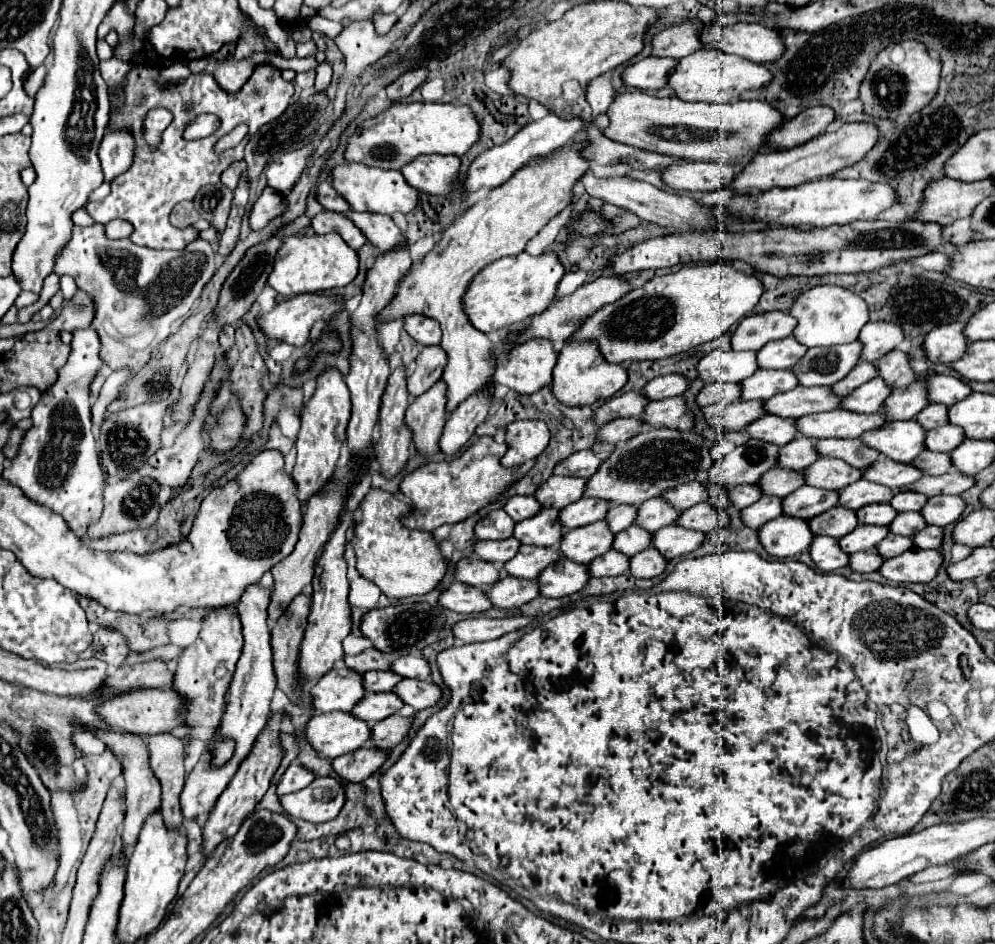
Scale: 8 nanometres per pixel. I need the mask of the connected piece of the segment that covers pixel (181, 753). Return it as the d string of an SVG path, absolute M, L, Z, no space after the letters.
M171 732L147 736L147 752L151 758L151 768L163 786L161 794L161 814L169 828L181 826L181 804L179 794L185 784L185 746L183 738L173 736Z

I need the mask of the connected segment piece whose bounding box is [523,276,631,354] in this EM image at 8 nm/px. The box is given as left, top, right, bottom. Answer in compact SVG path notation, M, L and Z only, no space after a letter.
M601 276L589 284L583 284L579 286L573 294L569 296L563 296L563 298L557 298L543 314L539 316L533 316L531 322L527 322L527 334L523 334L523 340L527 342L527 338L549 338L549 340L563 340L563 341L554 341L553 348L558 354L563 346L565 345L565 340L569 336L573 336L575 330L579 330L579 326L589 318L593 316L599 308L603 308L605 304L611 304L615 302L617 298L625 296L627 292L631 290L629 282L621 276Z

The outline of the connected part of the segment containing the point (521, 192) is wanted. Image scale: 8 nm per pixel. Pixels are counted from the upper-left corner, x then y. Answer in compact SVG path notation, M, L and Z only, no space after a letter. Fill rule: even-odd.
M575 140L565 148L559 148L537 162L529 162L517 170L503 186L491 190L487 200L475 202L457 222L453 222L445 232L441 242L427 254L419 268L409 270L399 286L399 298L391 302L383 320L395 320L407 314L423 314L435 318L441 324L443 340L441 346L447 350L449 364L443 372L447 382L447 410L455 410L473 392L479 392L485 384L491 382L491 354L493 342L471 326L465 310L463 296L469 288L469 282L491 262L509 256L521 254L527 242L539 234L539 230L555 218L563 208L573 200L573 186L587 172L589 160L583 156L583 140Z

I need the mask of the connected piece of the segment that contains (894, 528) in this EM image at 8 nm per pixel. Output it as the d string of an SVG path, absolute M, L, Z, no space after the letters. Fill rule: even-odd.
M907 512L907 514L897 514L895 520L887 526L891 534L899 534L899 536L911 536L915 534L915 530L923 530L925 522L923 518L919 518L919 512Z

